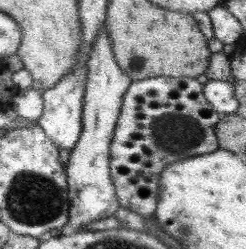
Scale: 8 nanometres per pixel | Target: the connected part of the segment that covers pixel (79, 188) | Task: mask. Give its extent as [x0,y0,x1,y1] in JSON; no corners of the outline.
[65,26,131,231]

